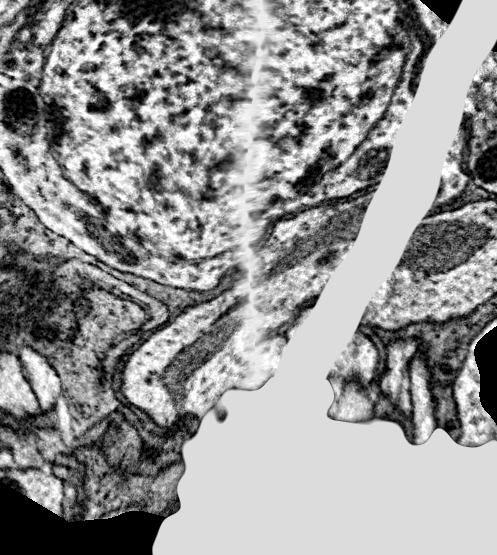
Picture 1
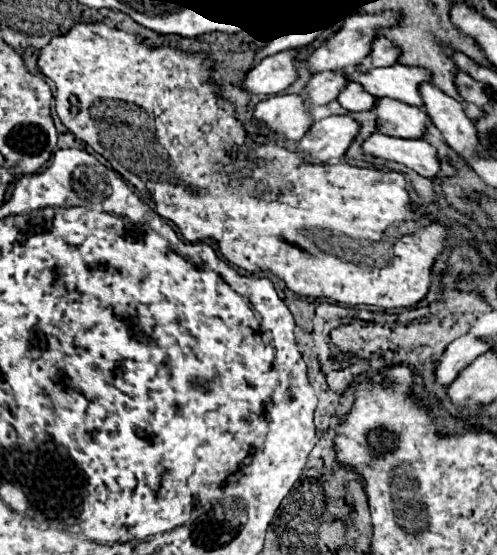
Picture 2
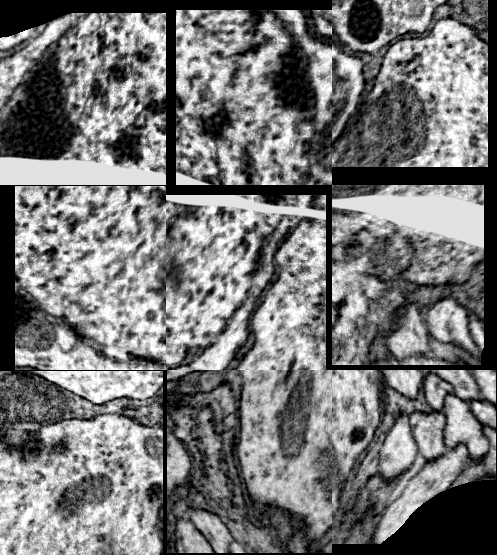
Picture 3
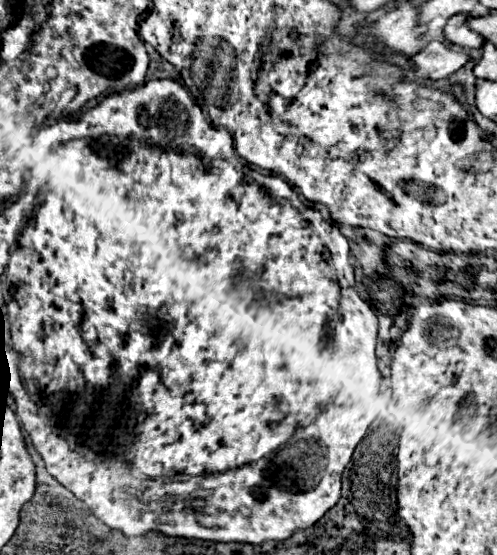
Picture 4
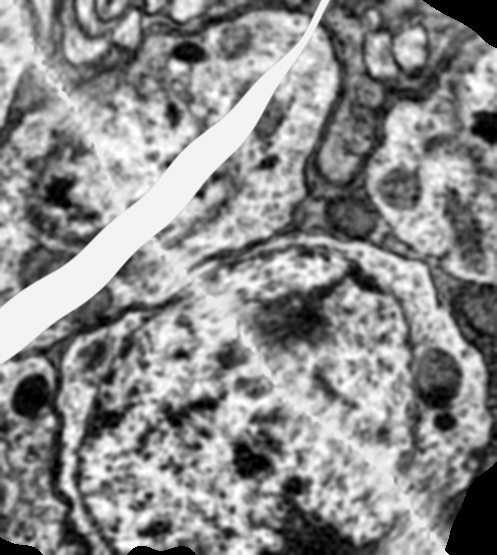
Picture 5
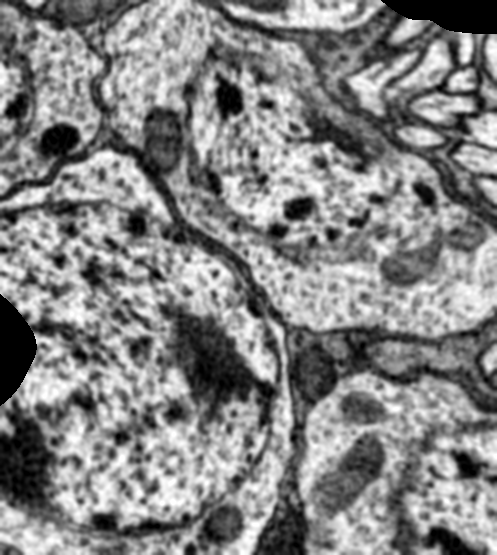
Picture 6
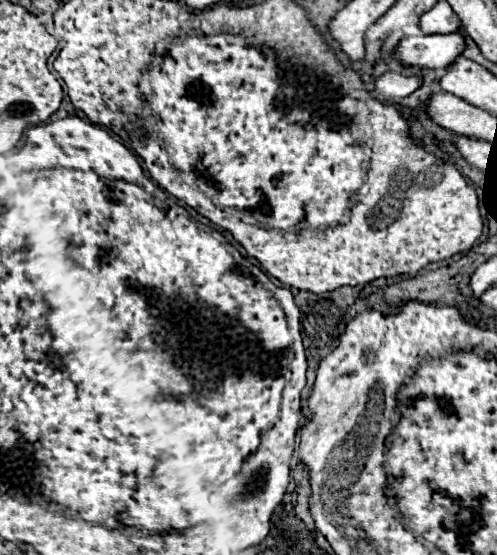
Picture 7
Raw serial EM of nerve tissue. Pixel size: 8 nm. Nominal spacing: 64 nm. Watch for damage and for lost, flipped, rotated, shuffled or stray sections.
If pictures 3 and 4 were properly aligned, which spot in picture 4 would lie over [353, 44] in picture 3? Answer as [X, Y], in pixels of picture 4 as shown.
[132, 79]

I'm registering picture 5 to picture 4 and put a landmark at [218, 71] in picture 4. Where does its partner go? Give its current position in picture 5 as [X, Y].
[50, 265]

